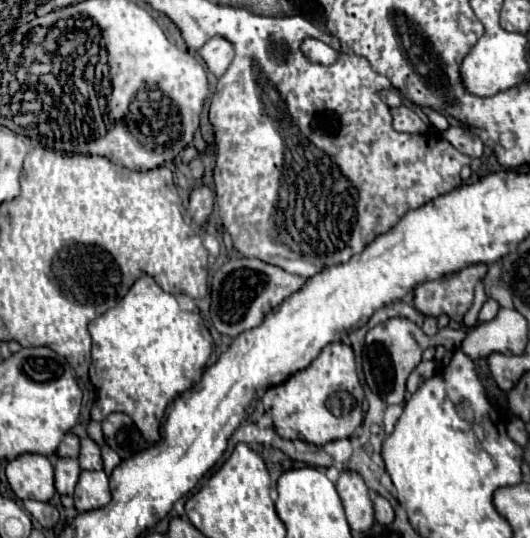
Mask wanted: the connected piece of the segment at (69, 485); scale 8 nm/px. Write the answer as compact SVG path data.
M62 457L54 465L54 485L60 495L72 495L76 481L80 477L80 465L78 459Z

